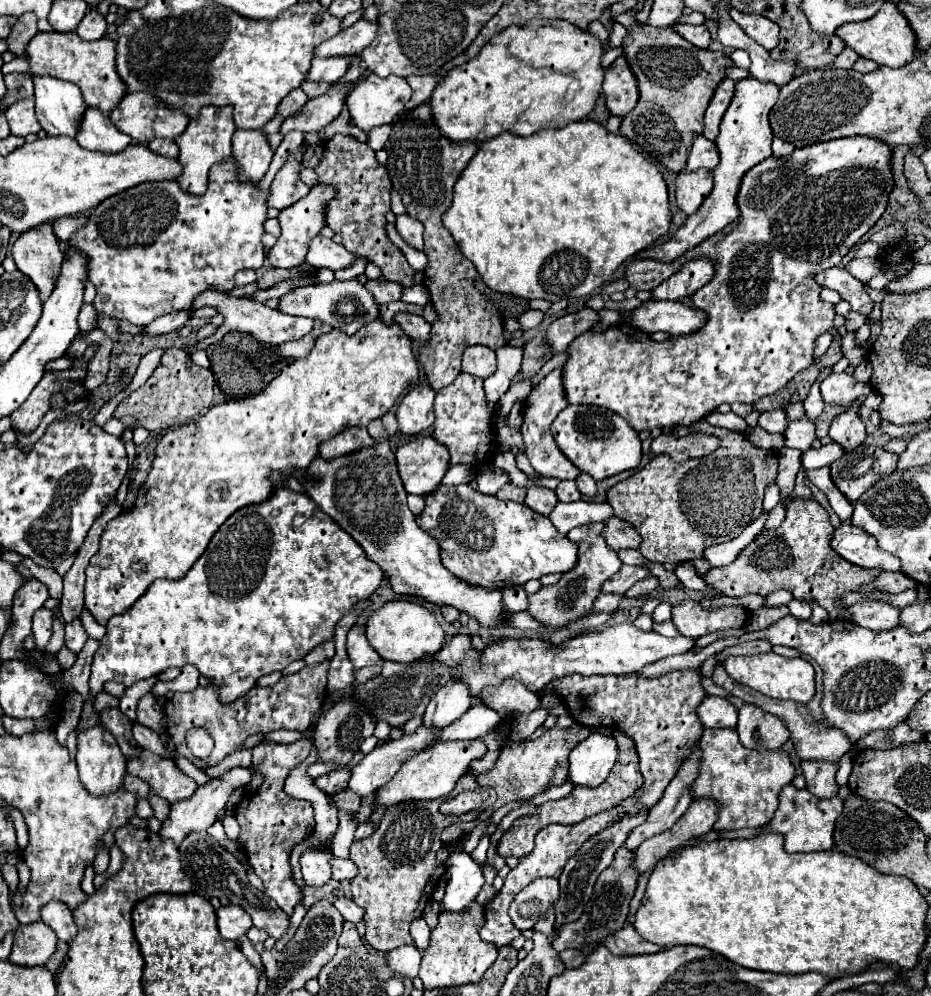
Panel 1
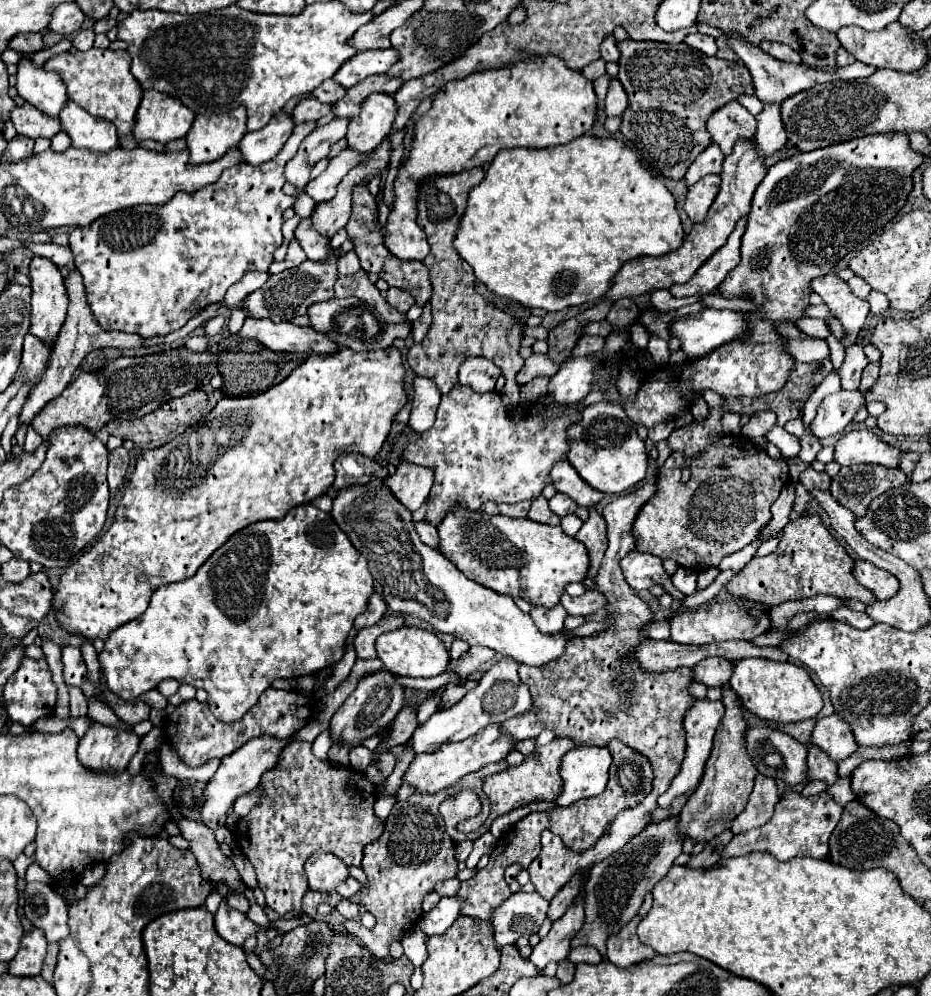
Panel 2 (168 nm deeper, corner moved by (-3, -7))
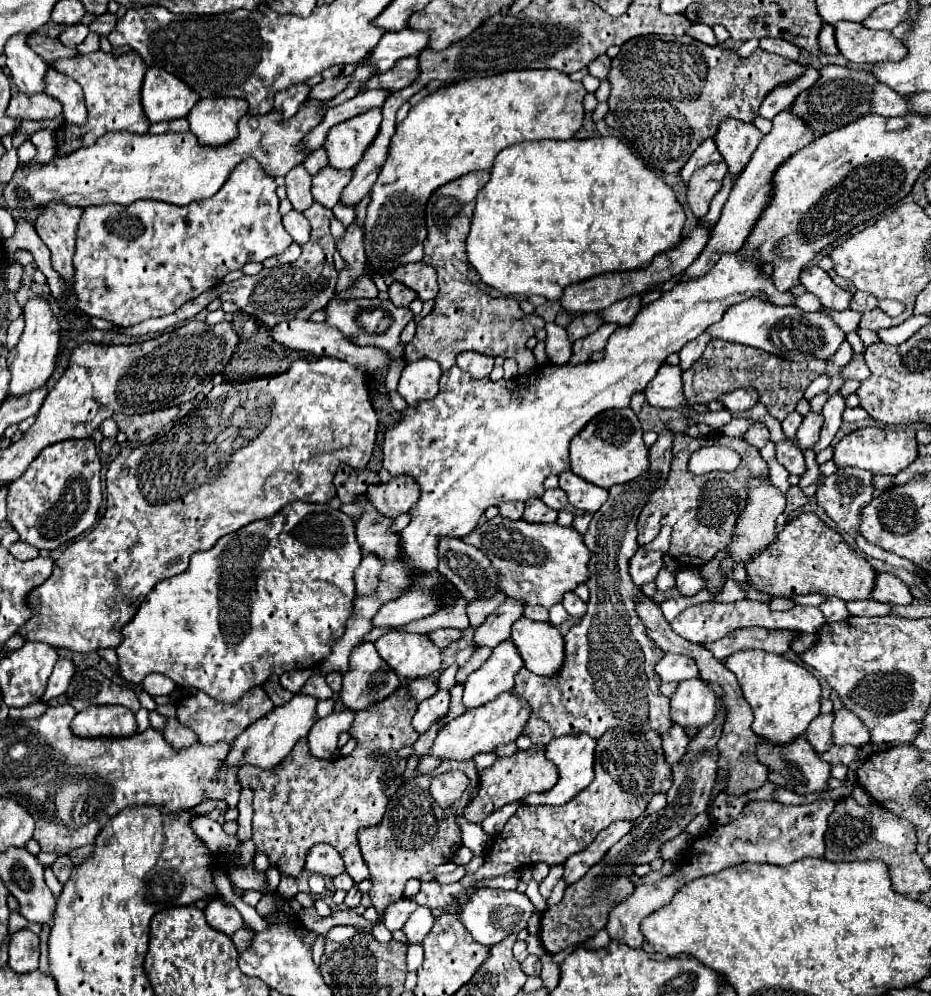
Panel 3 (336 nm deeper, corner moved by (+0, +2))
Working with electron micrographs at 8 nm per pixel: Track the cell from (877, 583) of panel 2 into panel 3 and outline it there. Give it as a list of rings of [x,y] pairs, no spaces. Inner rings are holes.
[[[878,572],[872,598],[878,602],[890,602],[890,604],[910,604],[912,602],[910,588],[898,576],[886,574],[886,572]]]

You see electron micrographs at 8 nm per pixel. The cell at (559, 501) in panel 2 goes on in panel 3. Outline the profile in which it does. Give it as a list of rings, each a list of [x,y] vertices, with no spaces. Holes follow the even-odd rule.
[[[556,488],[556,490],[546,490],[542,494],[542,500],[546,506],[554,508],[554,510],[564,510],[568,506],[568,496],[564,494],[562,488]]]

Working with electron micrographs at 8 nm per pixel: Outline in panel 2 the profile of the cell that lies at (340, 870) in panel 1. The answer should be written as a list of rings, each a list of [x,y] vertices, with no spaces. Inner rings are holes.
[[[349,877],[347,881],[343,881],[343,885],[339,885],[339,887],[337,887],[337,893],[339,893],[341,897],[349,899],[349,897],[357,895],[357,893],[359,893],[359,889],[361,889],[361,885],[359,885],[353,877]]]

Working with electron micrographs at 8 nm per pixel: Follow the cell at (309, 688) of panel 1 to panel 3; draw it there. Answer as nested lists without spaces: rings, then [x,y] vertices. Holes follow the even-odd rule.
[[[252,688],[248,694],[244,694],[244,698],[236,704],[218,704],[214,702],[208,694],[204,692],[196,692],[194,696],[186,698],[178,710],[176,710],[176,718],[182,726],[190,728],[196,732],[198,742],[200,744],[216,744],[216,742],[232,742],[240,732],[244,732],[252,722],[260,720],[264,714],[268,714],[274,708],[270,696],[266,694],[266,690],[260,688]]]

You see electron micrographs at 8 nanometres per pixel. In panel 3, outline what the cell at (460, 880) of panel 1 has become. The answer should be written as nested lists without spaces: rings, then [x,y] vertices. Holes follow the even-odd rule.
[[[418,906],[416,912],[408,918],[408,922],[402,928],[404,934],[408,936],[408,944],[422,942],[428,930],[432,930],[434,922],[436,922],[436,916],[432,914],[432,910],[428,910],[426,906]]]

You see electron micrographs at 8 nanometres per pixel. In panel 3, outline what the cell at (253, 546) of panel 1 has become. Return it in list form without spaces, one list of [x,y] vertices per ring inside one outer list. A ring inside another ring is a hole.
[[[292,502],[292,504],[284,506],[284,510],[280,510],[270,520],[256,520],[256,522],[240,528],[238,532],[222,536],[216,542],[216,546],[210,548],[208,552],[192,554],[192,560],[190,560],[190,566],[186,572],[172,576],[172,578],[166,578],[166,580],[160,580],[154,586],[154,590],[148,594],[148,600],[144,600],[140,604],[132,622],[128,622],[128,626],[124,626],[122,642],[116,648],[118,662],[122,668],[122,678],[126,678],[128,682],[134,682],[134,684],[142,684],[142,680],[148,674],[162,672],[168,678],[172,678],[178,686],[194,686],[194,688],[210,694],[210,698],[214,702],[232,704],[232,702],[238,702],[250,688],[262,686],[270,674],[280,676],[280,674],[292,672],[292,670],[312,670],[332,652],[332,646],[336,644],[336,640],[342,638],[342,634],[346,630],[346,620],[348,620],[348,616],[352,616],[354,598],[356,598],[354,572],[360,566],[360,562],[362,562],[362,552],[360,552],[360,546],[356,542],[354,520],[340,510],[330,508],[328,504]],[[228,628],[234,632],[234,638],[226,638]],[[232,640],[236,640],[236,642],[232,642]]]

